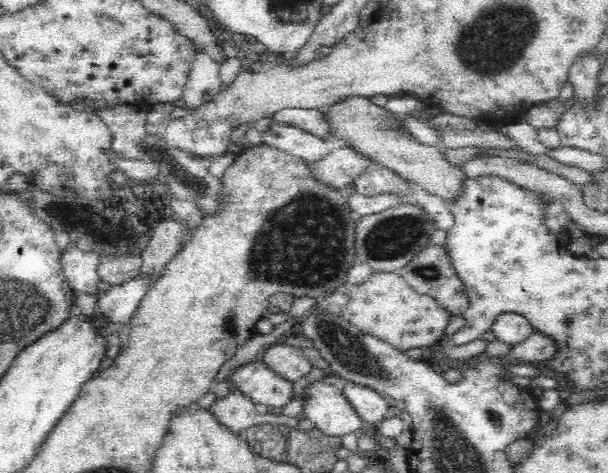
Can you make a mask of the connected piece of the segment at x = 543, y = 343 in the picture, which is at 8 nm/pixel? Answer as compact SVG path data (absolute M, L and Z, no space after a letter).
M535 331L524 342L512 345L508 357L520 360L522 363L534 363L548 361L558 356L560 345L554 338L545 336L542 332Z

